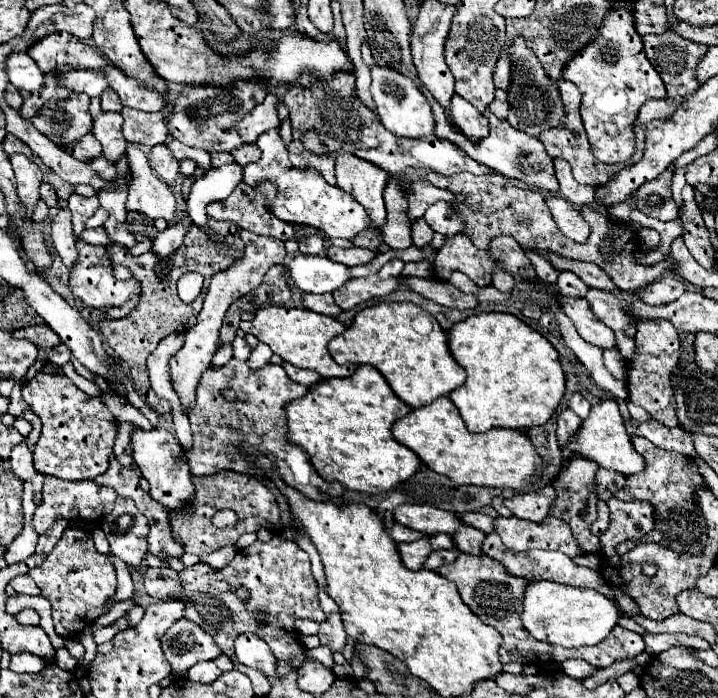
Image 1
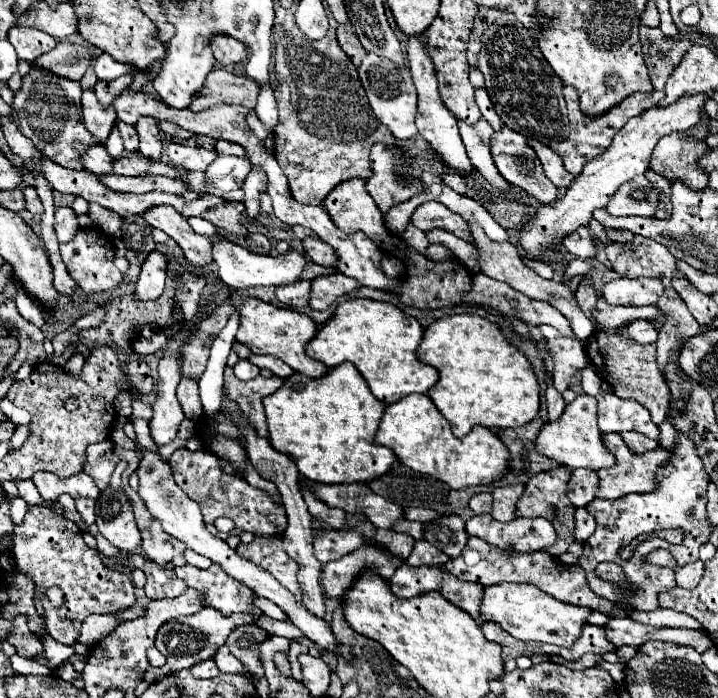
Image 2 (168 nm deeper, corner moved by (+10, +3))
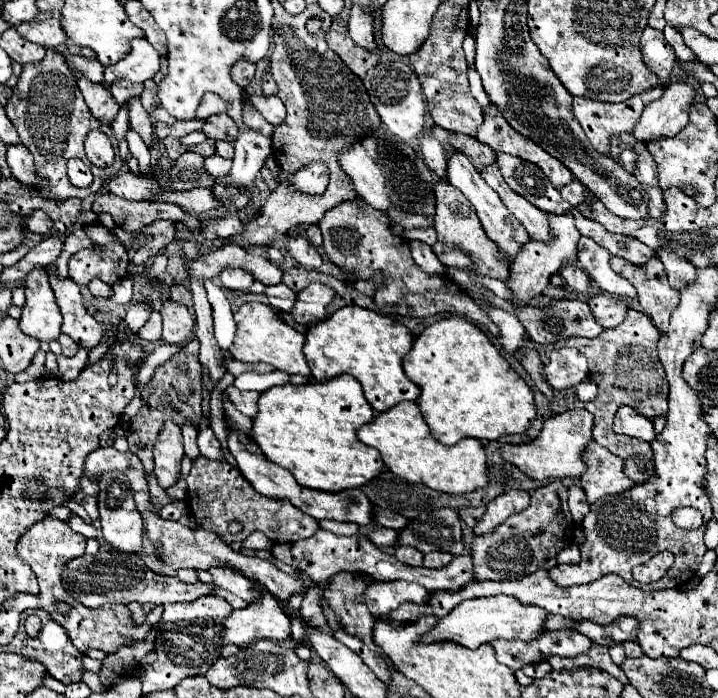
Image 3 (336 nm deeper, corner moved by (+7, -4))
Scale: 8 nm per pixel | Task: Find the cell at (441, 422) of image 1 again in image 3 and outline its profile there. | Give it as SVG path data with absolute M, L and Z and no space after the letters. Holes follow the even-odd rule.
M402 401L396 407L376 415L372 423L358 429L358 439L368 447L378 449L386 467L408 483L422 483L452 495L472 493L488 485L484 445L472 437L458 441L454 447L442 445L434 439L416 401Z

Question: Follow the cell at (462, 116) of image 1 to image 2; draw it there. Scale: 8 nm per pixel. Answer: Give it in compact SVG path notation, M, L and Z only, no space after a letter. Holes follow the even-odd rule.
M459 120L459 132L463 138L463 144L467 148L467 154L473 162L473 166L479 170L479 174L499 192L509 192L513 186L503 180L499 170L493 164L491 152L489 152L489 138L493 134L491 126L485 120L479 120L475 126L467 126Z

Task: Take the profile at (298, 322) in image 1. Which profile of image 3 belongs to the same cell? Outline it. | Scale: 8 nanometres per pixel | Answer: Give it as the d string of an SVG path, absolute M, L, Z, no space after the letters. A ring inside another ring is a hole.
M250 301L244 303L236 313L234 313L236 325L238 325L238 333L234 343L230 345L230 353L234 355L234 359L244 361L244 363L270 363L280 371L286 373L298 373L302 377L310 377L310 369L306 363L306 357L302 353L304 347L304 333L296 331L294 327L290 327L286 321L282 321L278 317L276 311L272 311L268 305L258 303L258 301Z

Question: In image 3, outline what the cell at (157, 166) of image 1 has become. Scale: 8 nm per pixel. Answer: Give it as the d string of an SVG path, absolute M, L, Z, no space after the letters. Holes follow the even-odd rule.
M132 97L128 99L130 103L130 127L142 137L142 141L152 147L152 141L154 141L154 123L150 119L150 115L144 111L142 103L138 97Z

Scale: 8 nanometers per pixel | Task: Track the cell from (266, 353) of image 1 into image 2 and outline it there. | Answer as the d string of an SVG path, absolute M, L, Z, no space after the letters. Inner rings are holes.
M239 360L239 362L235 364L235 376L237 376L239 380L253 380L255 376L259 376L259 368L253 366L253 364L247 362L247 360Z

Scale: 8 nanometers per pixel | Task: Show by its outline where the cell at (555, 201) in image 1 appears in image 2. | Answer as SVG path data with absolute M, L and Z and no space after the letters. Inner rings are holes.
M581 226L579 232L573 232L571 236L567 236L563 240L563 246L569 254L581 258L581 260L591 260L597 256L597 244L595 244L595 236L591 234L591 230L587 226Z

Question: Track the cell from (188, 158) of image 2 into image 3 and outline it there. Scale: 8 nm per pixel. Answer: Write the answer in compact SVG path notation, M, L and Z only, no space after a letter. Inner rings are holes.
M212 155L212 157L204 157L204 169L208 175L212 175L214 179L222 181L228 175L228 169L232 167L232 161L222 159L220 155Z

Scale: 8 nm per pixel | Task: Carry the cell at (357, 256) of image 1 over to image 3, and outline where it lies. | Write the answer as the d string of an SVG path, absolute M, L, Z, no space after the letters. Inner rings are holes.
M292 235L286 243L290 255L302 265L302 267L310 267L310 269L320 269L322 267L322 255L316 251L314 245L310 245L304 237L300 235Z

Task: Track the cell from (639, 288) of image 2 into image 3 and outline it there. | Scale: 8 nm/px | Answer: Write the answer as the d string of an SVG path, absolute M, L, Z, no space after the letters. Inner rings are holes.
M604 293L590 297L588 305L590 305L596 321L600 321L600 325L604 325L604 329L620 325L626 319L626 313L630 309L630 303L626 299L604 295Z

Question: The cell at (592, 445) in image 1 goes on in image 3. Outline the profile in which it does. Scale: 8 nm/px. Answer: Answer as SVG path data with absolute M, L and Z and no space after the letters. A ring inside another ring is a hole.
M570 409L566 413L552 415L540 435L524 445L506 445L504 457L506 461L516 463L522 471L528 473L532 479L562 479L562 477L580 477L588 469L588 465L582 459L582 453L586 449L586 443L592 441L592 427L594 427L594 417L588 409Z

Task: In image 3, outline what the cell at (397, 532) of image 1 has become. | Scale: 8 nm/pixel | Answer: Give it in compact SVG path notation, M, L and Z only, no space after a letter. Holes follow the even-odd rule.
M398 545L394 547L394 557L406 565L422 565L422 553L418 549L406 547L406 545Z

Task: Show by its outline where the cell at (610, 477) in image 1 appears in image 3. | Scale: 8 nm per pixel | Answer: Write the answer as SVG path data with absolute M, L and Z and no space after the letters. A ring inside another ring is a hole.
M578 483L572 485L572 487L568 489L568 493L570 493L570 497L568 497L568 507L570 507L572 519L574 519L576 523L580 523L580 521L586 517L586 513L590 511L590 503L586 501L586 493L584 493L584 489L582 489Z

